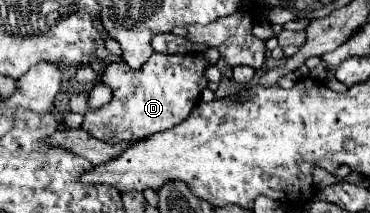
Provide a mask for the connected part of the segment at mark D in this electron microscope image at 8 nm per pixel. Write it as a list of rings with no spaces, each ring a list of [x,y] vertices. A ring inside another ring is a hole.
[[[154,53],[138,71],[132,71],[124,61],[112,61],[106,65],[100,81],[112,89],[112,101],[98,109],[88,107],[88,93],[74,93],[70,97],[70,109],[84,115],[82,129],[92,137],[106,143],[130,143],[150,137],[158,131],[172,129],[182,123],[206,89],[208,79],[204,71],[210,63],[202,53],[186,55],[162,55]]]

